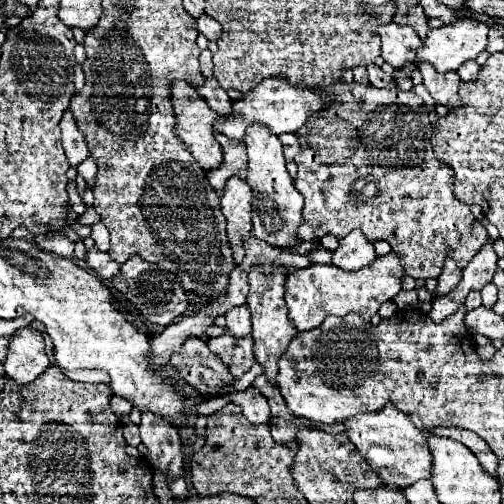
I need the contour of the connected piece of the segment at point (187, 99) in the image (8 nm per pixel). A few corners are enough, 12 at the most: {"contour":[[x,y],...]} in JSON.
{"contour":[[171,83],[177,135],[205,169],[223,163],[219,115],[197,89]]}

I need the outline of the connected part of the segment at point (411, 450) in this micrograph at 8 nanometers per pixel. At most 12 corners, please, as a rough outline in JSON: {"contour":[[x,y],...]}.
{"contour":[[391,403],[343,421],[389,487],[431,477],[427,433]]}

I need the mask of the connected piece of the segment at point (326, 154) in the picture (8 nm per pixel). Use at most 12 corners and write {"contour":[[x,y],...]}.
{"contour":[[335,83],[297,133],[303,241],[361,229],[407,275],[487,231],[413,91]]}

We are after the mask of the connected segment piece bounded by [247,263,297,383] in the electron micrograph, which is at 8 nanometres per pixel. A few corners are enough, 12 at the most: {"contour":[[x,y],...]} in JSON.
{"contour":[[277,263],[249,271],[255,359],[275,383],[277,359],[297,335]]}

